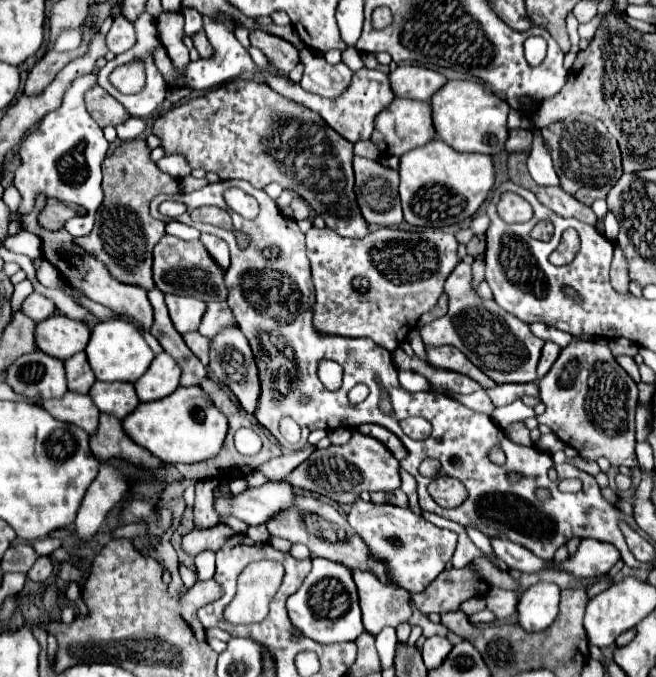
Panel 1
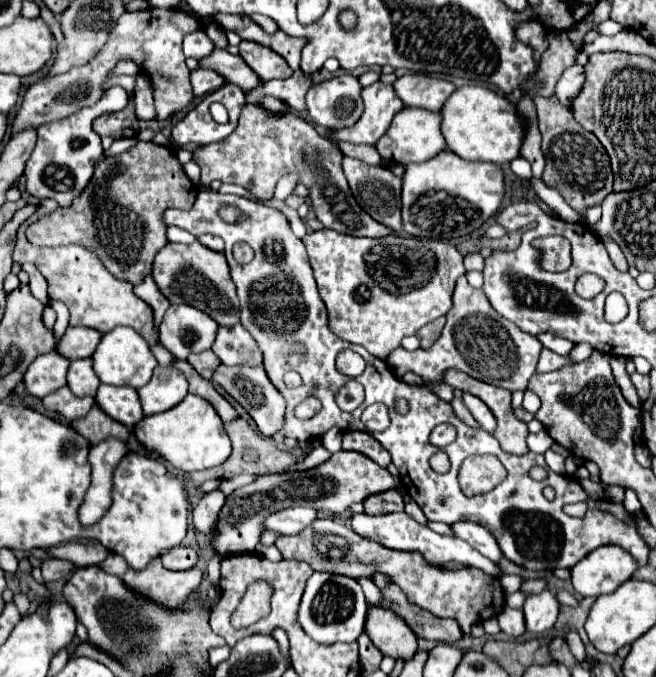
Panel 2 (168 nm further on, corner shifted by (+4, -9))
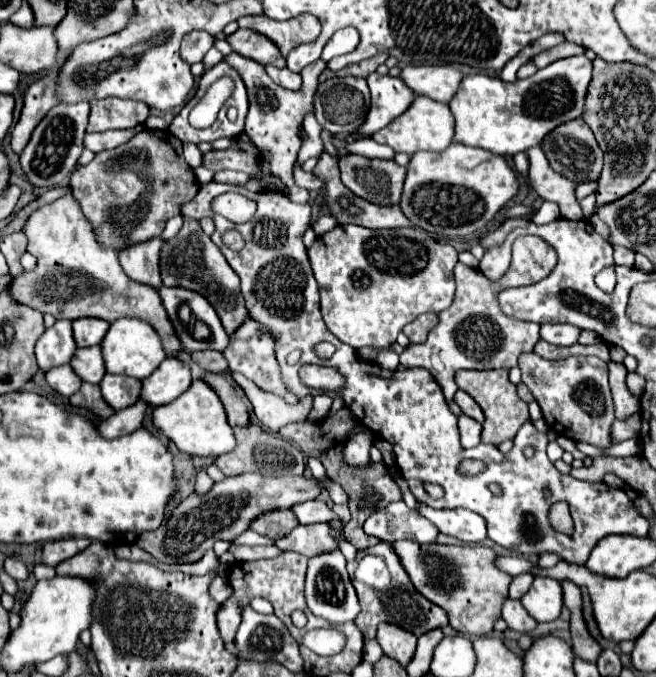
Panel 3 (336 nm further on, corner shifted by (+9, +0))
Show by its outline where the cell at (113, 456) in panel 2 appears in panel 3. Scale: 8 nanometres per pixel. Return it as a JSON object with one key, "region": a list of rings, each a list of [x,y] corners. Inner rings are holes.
{"region":[[[139,399],[139,401],[133,403],[131,407],[117,411],[113,417],[101,421],[101,425],[99,425],[101,435],[107,437],[107,439],[115,439],[115,437],[123,437],[123,435],[133,433],[135,429],[141,427],[147,407],[149,407],[149,405],[147,405],[143,399]]]}

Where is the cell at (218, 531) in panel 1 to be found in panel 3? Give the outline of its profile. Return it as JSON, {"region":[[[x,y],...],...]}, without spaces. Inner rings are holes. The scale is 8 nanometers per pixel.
{"region":[[[201,469],[201,471],[197,471],[197,481],[195,481],[195,491],[197,493],[207,493],[209,489],[211,489],[211,485],[213,485],[213,479]]]}

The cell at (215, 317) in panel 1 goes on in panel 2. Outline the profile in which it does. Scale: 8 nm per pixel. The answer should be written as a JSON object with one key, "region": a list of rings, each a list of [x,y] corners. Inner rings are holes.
{"region":[[[218,326],[212,352],[228,366],[232,364],[262,364],[262,352],[258,350],[254,338],[240,326]]]}

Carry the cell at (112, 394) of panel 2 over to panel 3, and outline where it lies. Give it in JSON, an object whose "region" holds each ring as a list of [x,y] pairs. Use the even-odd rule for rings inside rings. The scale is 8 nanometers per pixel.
{"region":[[[105,375],[99,383],[105,401],[115,409],[125,409],[133,405],[141,395],[141,381],[127,375]]]}

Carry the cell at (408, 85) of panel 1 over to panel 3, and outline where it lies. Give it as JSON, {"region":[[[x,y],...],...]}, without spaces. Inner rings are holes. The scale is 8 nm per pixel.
{"region":[[[454,63],[440,65],[408,64],[401,71],[401,79],[417,93],[435,101],[449,103],[459,89],[463,73]]]}

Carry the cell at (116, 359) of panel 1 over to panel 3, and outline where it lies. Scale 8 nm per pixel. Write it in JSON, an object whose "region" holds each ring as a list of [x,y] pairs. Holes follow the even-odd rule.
{"region":[[[121,317],[115,323],[111,323],[101,347],[103,347],[103,359],[105,359],[107,373],[129,375],[135,379],[149,377],[161,365],[161,361],[167,357],[155,329],[147,321],[137,319],[137,317]]]}

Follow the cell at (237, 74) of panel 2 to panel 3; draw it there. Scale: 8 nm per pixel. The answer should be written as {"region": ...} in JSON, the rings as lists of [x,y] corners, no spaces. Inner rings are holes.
{"region":[[[231,53],[229,57],[225,57],[225,61],[229,61],[243,77],[245,85],[249,87],[249,113],[247,113],[247,121],[245,121],[245,133],[249,135],[249,139],[255,143],[255,147],[259,151],[267,151],[267,161],[271,165],[271,173],[275,177],[279,177],[283,181],[283,185],[290,189],[295,185],[293,177],[293,163],[297,159],[299,147],[303,143],[301,139],[301,127],[303,127],[303,117],[307,113],[313,113],[313,95],[319,87],[319,75],[323,73],[323,69],[327,67],[327,63],[323,59],[307,65],[301,71],[304,77],[303,87],[299,91],[289,91],[277,83],[273,83],[273,79],[265,73],[263,65],[257,61],[251,61],[247,57],[241,57],[237,53]]]}

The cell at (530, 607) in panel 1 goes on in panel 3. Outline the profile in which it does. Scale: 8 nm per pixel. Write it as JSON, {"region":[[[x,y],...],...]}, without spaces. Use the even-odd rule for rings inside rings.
{"region":[[[535,577],[531,589],[521,597],[521,603],[539,623],[555,621],[563,609],[561,583],[551,577]]]}

